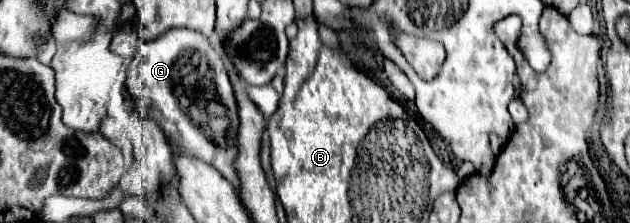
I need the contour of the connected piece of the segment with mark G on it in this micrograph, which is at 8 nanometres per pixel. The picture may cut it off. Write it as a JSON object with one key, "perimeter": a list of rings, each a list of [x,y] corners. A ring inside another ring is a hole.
{"perimeter":[[[170,29],[154,41],[142,41],[136,59],[129,67],[126,88],[133,98],[134,107],[140,109],[142,117],[150,117],[162,127],[172,147],[176,147],[180,153],[190,153],[212,163],[230,183],[234,183],[234,187],[238,187],[238,175],[232,171],[238,129],[234,91],[228,79],[226,65],[216,47],[210,45],[210,39],[206,35],[192,29]]]}

